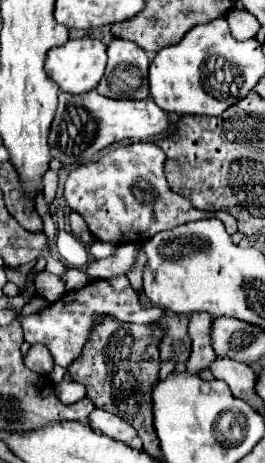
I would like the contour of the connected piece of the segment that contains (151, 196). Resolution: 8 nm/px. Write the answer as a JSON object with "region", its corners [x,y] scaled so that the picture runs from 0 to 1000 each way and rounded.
{"region":[[[566,305],[483,309],[423,322],[370,348],[325,352],[264,369],[242,404],[257,447],[317,469],[332,495],[370,521],[400,525],[528,525],[604,499],[657,495],[709,477],[747,477],[808,464],[830,473],[868,508],[891,503],[891,473],[853,456],[747,456],[709,430],[649,417],[619,382],[619,326]]]}

